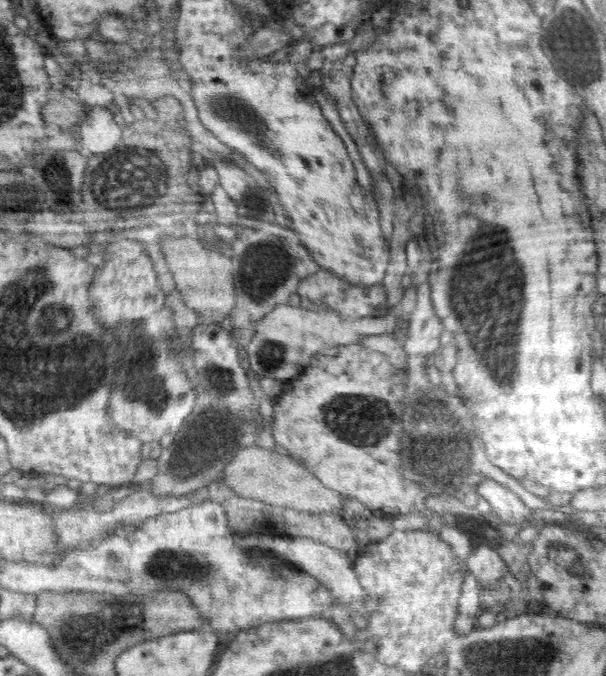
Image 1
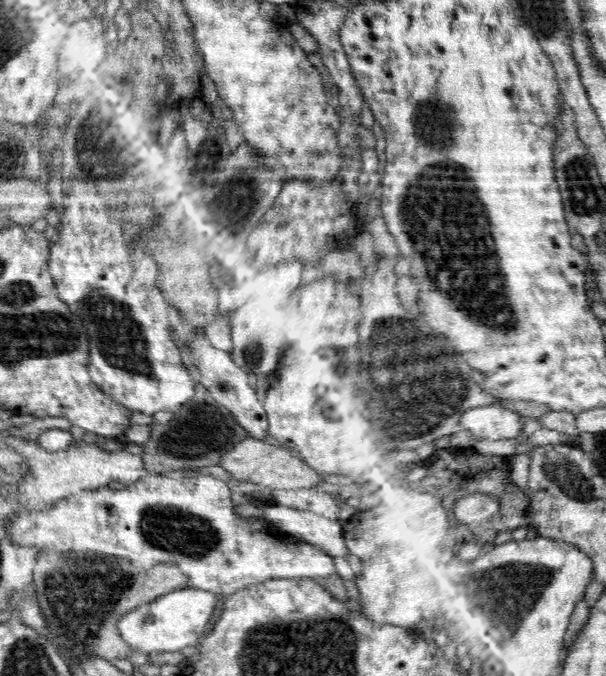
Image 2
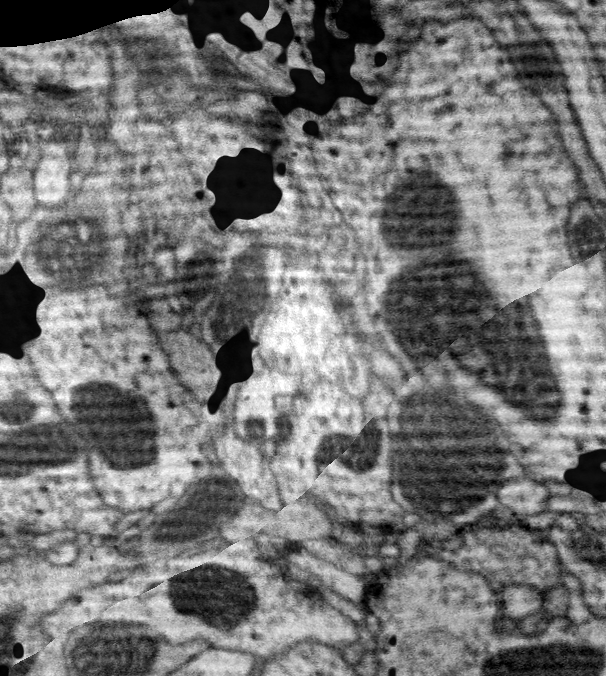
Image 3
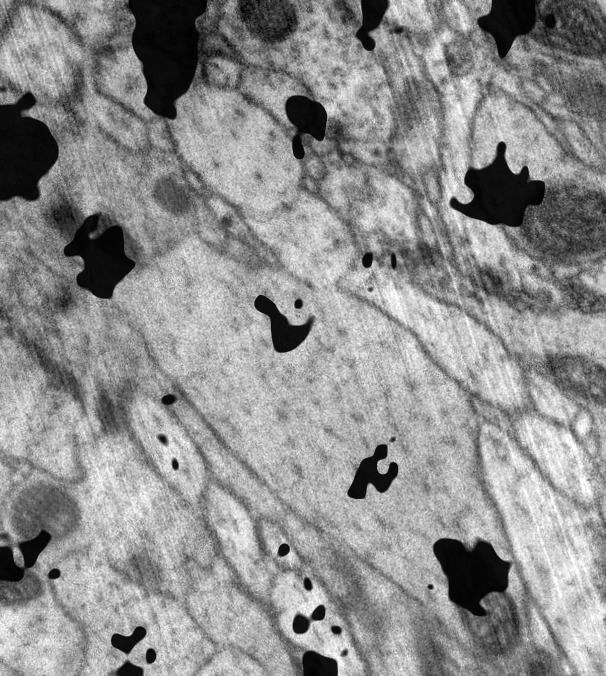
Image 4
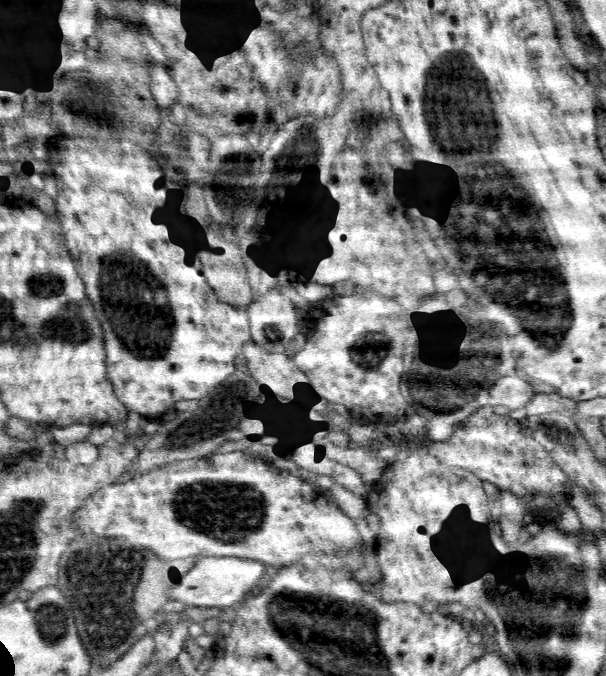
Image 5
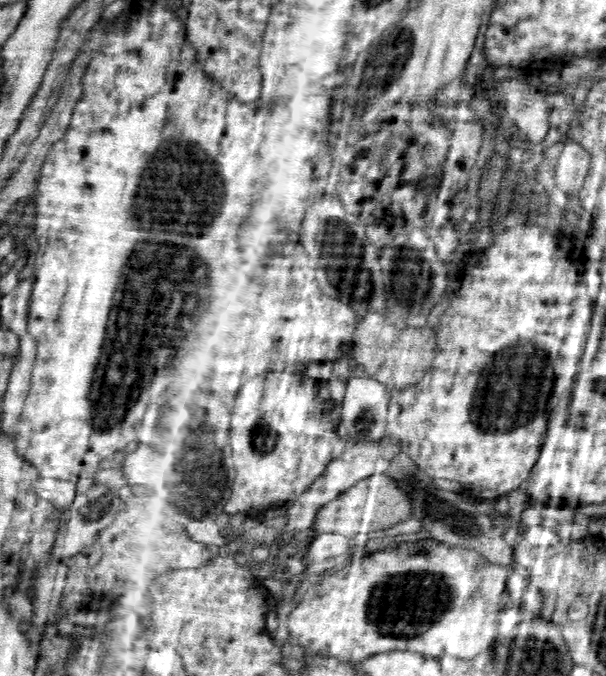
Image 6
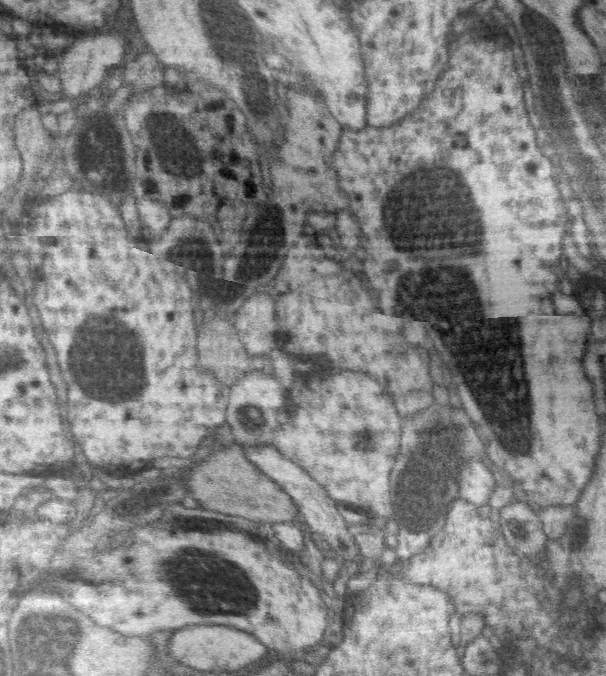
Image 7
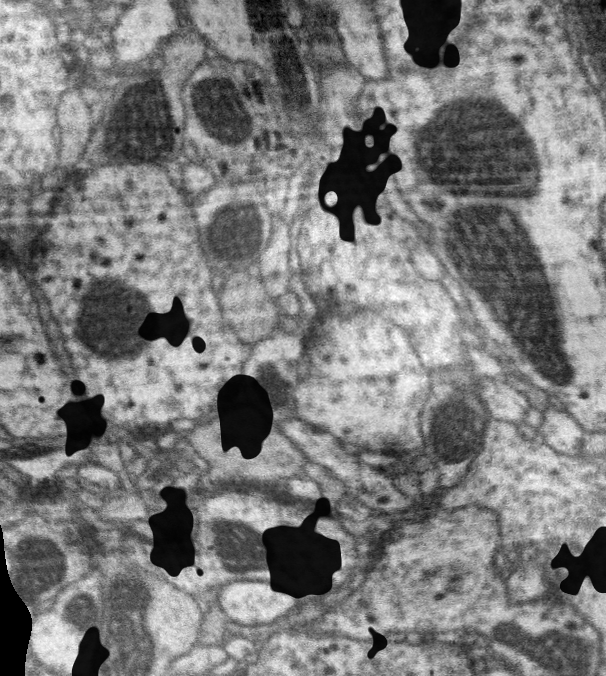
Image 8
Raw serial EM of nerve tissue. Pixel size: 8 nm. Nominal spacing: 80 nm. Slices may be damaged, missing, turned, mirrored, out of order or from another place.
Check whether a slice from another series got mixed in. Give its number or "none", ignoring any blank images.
4

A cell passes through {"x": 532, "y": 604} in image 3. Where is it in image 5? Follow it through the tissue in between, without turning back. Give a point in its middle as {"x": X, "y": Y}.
{"x": 511, "y": 521}

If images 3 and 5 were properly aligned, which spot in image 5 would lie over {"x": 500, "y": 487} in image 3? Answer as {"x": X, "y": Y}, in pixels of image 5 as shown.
{"x": 497, "y": 387}

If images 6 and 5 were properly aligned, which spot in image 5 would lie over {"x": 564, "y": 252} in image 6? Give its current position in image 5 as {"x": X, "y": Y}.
{"x": 64, "y": 143}

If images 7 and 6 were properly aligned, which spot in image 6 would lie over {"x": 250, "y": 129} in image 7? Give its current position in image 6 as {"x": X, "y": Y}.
{"x": 359, "y": 152}

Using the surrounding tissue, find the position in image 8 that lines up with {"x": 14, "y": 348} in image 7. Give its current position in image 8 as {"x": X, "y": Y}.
{"x": 21, "y": 320}

